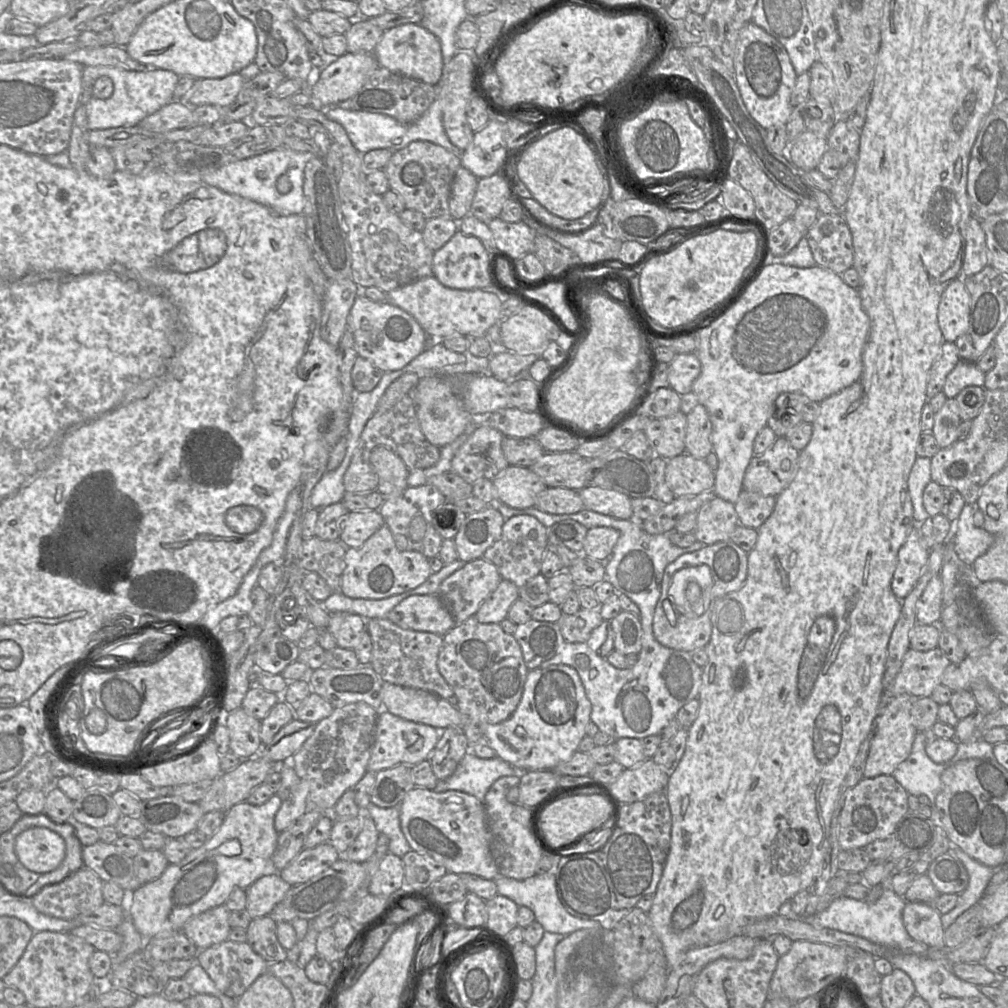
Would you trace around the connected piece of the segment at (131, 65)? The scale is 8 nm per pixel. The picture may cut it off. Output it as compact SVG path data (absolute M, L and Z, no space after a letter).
M117 45L99 46L96 48L79 46L75 51L66 55L63 59L78 62L84 66L89 66L89 65L112 66L112 67L118 67L118 68L131 70L131 71L145 71L147 69L158 69L158 68L149 68L148 66L142 64L141 62L134 60L127 54L125 48L119 47Z

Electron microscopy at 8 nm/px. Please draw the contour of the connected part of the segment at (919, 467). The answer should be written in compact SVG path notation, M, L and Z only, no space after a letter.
M917 457L908 477L908 491L912 500L916 525L928 519L923 505L923 492L931 481L931 458Z

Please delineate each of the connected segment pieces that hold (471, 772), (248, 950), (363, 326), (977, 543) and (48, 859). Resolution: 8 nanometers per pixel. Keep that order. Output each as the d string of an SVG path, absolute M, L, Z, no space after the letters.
M467 752L462 758L462 760L460 761L454 773L448 778L438 781L436 787L433 790L435 792L444 792L448 790L461 791L461 792L473 795L477 799L483 802L487 791L496 780L504 776L517 775L517 774L520 774L520 772L529 772L529 771L521 771L519 768L515 768L513 765L509 764L508 762L506 762L505 760L497 756L491 759L484 759L484 758L479 758L473 755L472 753Z
M228 939L199 950L195 959L213 980L218 990L235 999L240 997L261 974L267 972L268 966L247 942L234 942Z
M361 294L352 305L347 329L350 329L354 335L357 355L369 360L384 373L403 368L425 350L427 334L411 314L386 301L375 302Z
M965 503L950 537L958 557L969 565L973 565L976 558L983 555L994 542L992 534L974 525L975 508L975 505Z
M31 827L15 841L15 851L25 868L38 874L55 870L66 855L64 839L45 827Z

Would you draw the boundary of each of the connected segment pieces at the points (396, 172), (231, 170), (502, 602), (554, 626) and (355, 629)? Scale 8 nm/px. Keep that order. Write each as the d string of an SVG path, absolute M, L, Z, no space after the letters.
M414 141L393 153L385 171L390 190L398 193L405 201L406 209L416 210L429 220L451 217L449 197L451 184L461 159L445 148L428 141Z
M284 146L247 159L227 164L202 177L207 184L268 207L280 215L303 214L304 170L312 153L302 153Z
M502 579L496 590L481 604L475 614L480 623L500 624L507 618L509 609L519 598L519 587Z
M533 619L518 625L513 636L522 649L529 670L534 670L542 662L551 659L565 642L558 623Z
M349 612L330 613L327 630L336 641L337 647L353 649L361 639L361 633L366 630L367 620Z

